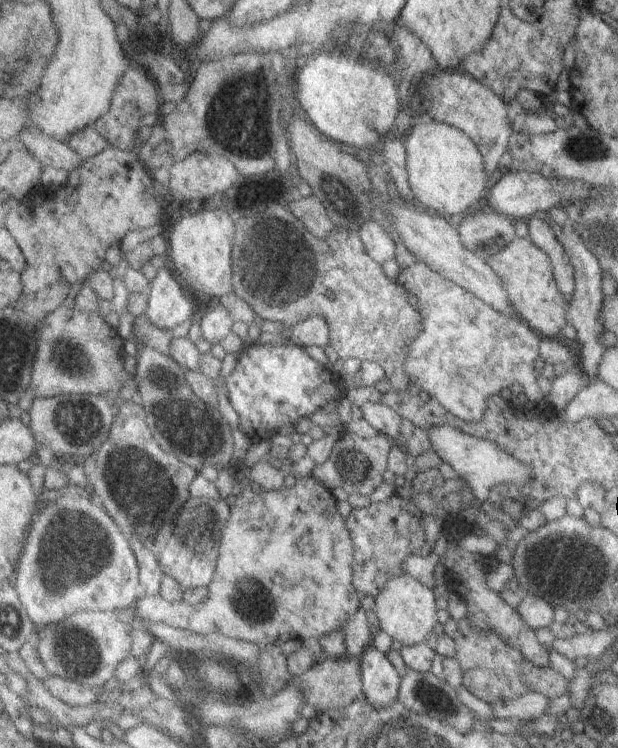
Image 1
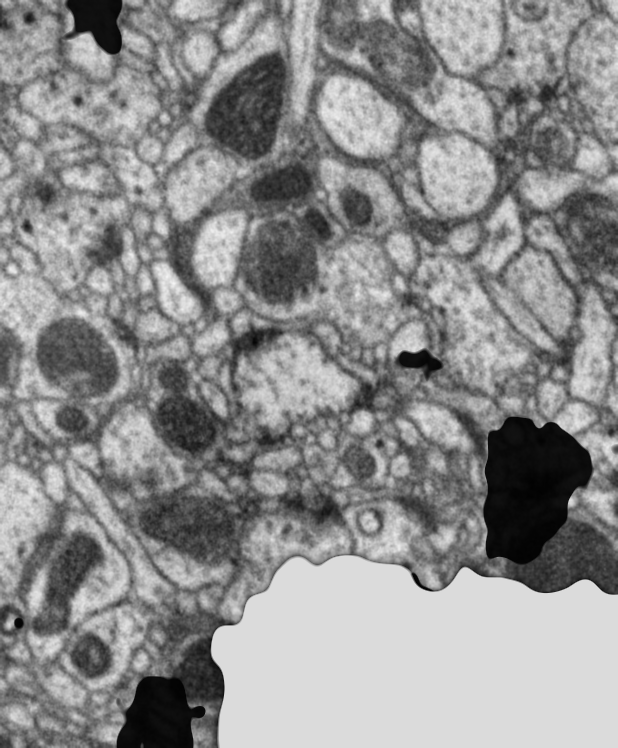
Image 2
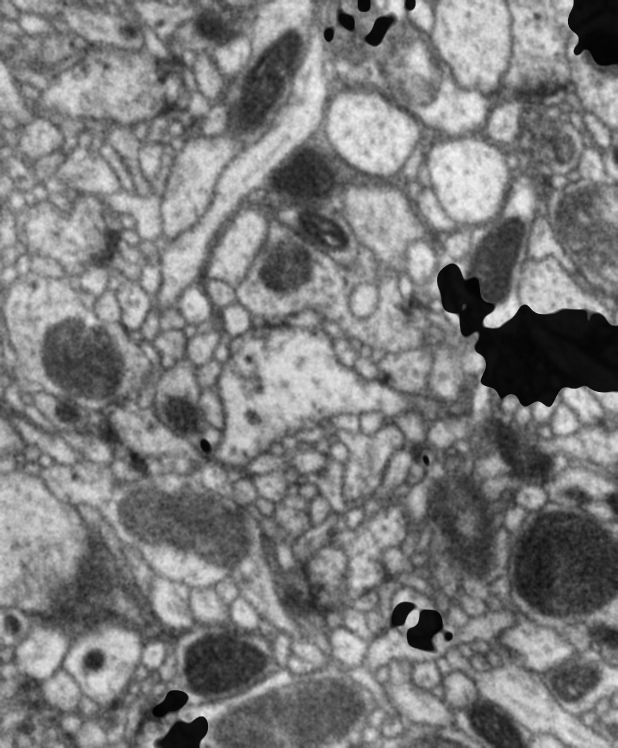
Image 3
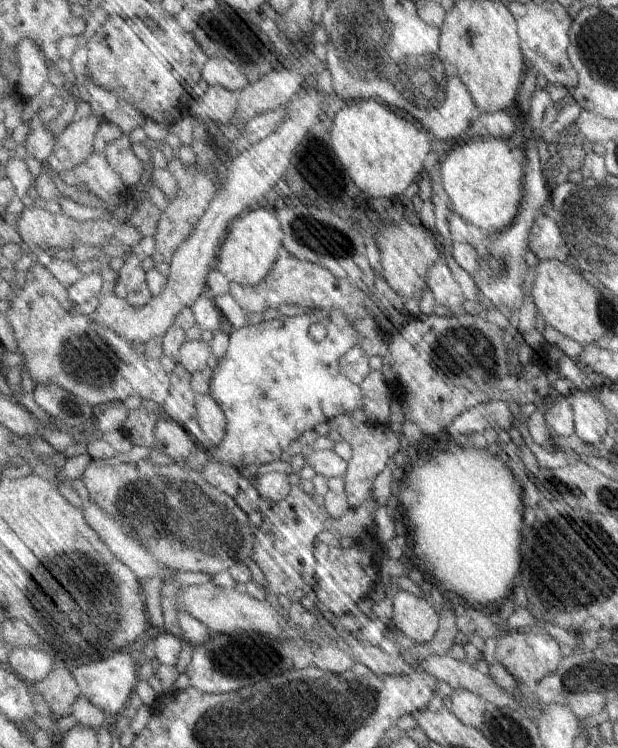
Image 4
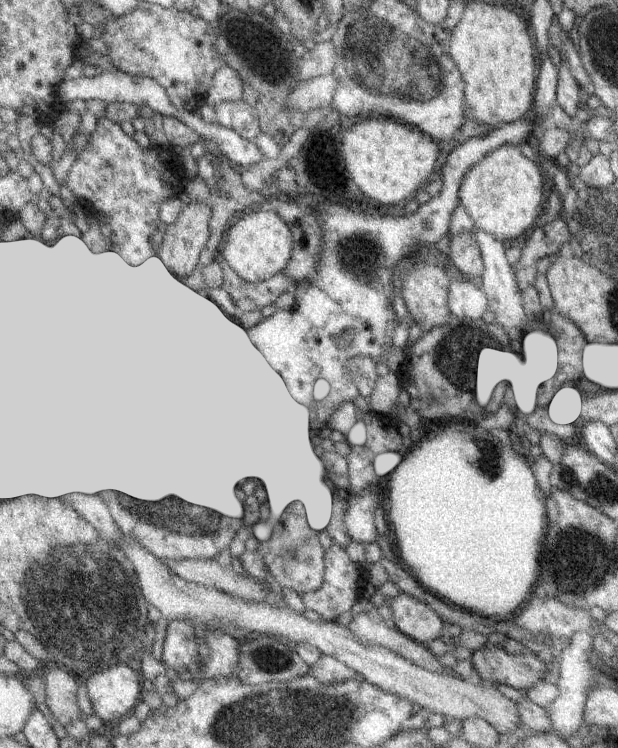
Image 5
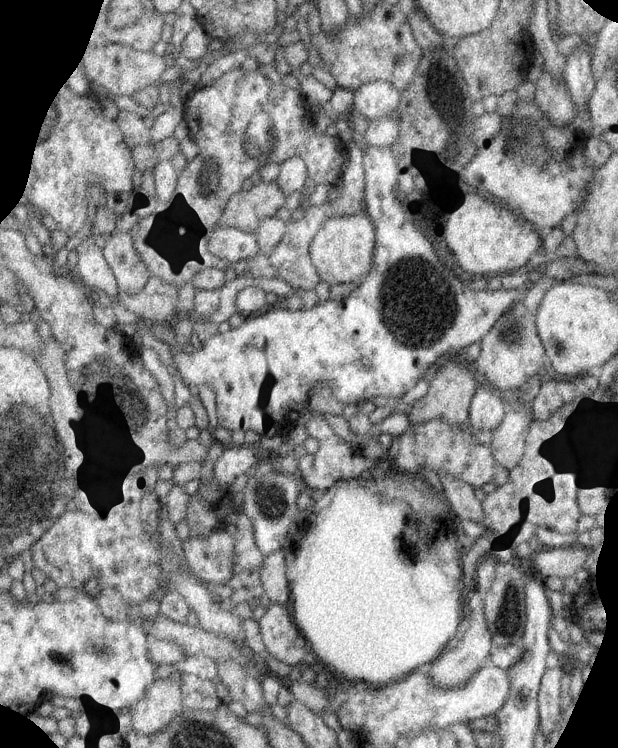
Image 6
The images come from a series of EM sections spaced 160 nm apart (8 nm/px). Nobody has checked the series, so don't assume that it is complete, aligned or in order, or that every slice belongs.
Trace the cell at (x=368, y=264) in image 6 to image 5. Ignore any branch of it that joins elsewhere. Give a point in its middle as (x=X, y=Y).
(x=259, y=245)

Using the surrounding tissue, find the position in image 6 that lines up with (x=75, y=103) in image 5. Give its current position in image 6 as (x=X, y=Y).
(x=243, y=22)

